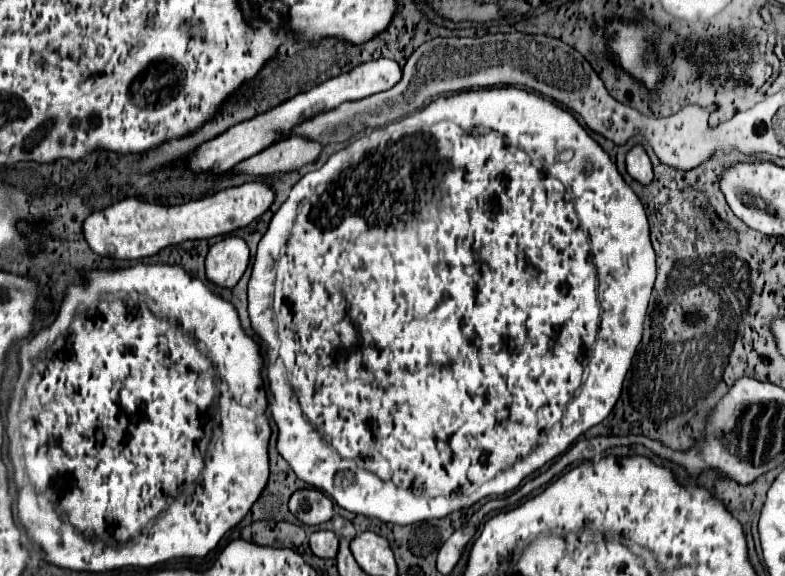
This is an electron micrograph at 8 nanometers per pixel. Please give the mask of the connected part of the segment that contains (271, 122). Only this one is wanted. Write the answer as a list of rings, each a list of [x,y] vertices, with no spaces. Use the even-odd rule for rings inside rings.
[[[378,58],[378,60],[372,60],[372,62],[364,62],[364,64],[358,64],[356,68],[352,68],[350,72],[346,74],[340,74],[336,78],[330,78],[318,86],[314,86],[312,90],[308,92],[300,92],[296,94],[294,98],[278,104],[276,108],[260,114],[260,116],[254,116],[252,120],[246,120],[242,124],[236,124],[232,126],[230,130],[226,130],[224,134],[216,136],[214,140],[202,144],[194,156],[190,156],[188,160],[188,166],[192,170],[204,170],[204,172],[226,172],[230,168],[234,168],[238,162],[266,150],[268,146],[272,146],[274,142],[278,142],[280,138],[288,136],[298,124],[302,124],[304,120],[312,118],[312,116],[318,116],[318,114],[324,114],[328,110],[334,110],[338,108],[342,102],[352,102],[352,100],[362,100],[362,98],[368,98],[370,94],[376,94],[376,92],[384,92],[388,88],[392,88],[402,72],[402,68],[394,62],[394,60],[386,60],[386,58]]]

